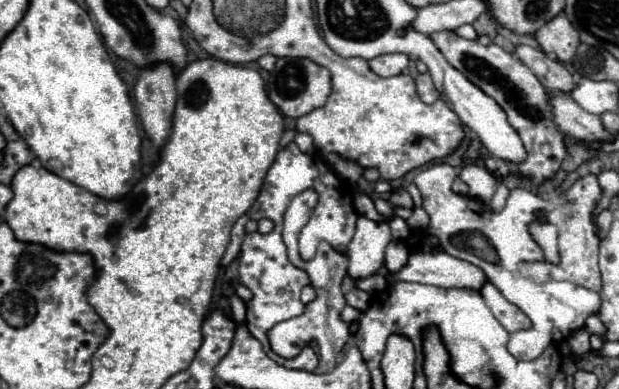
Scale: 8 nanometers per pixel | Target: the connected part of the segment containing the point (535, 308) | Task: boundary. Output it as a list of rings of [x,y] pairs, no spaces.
[[[437,163],[417,173],[415,185],[423,195],[425,201],[423,209],[429,215],[429,225],[425,231],[413,231],[405,239],[405,243],[407,247],[415,249],[423,243],[423,237],[437,237],[439,251],[445,251],[457,259],[481,267],[487,279],[503,293],[503,297],[515,303],[533,323],[533,327],[527,331],[511,333],[509,353],[515,359],[523,359],[523,361],[537,359],[547,345],[565,341],[573,331],[583,327],[585,319],[591,313],[597,313],[601,303],[599,293],[573,285],[569,281],[547,281],[537,285],[531,277],[521,273],[523,265],[545,261],[543,249],[529,233],[529,225],[539,219],[537,217],[539,211],[553,211],[557,203],[545,201],[525,189],[511,189],[505,209],[501,213],[493,213],[483,203],[453,193],[451,185],[455,177],[457,177],[457,169],[453,169],[447,163]]]

